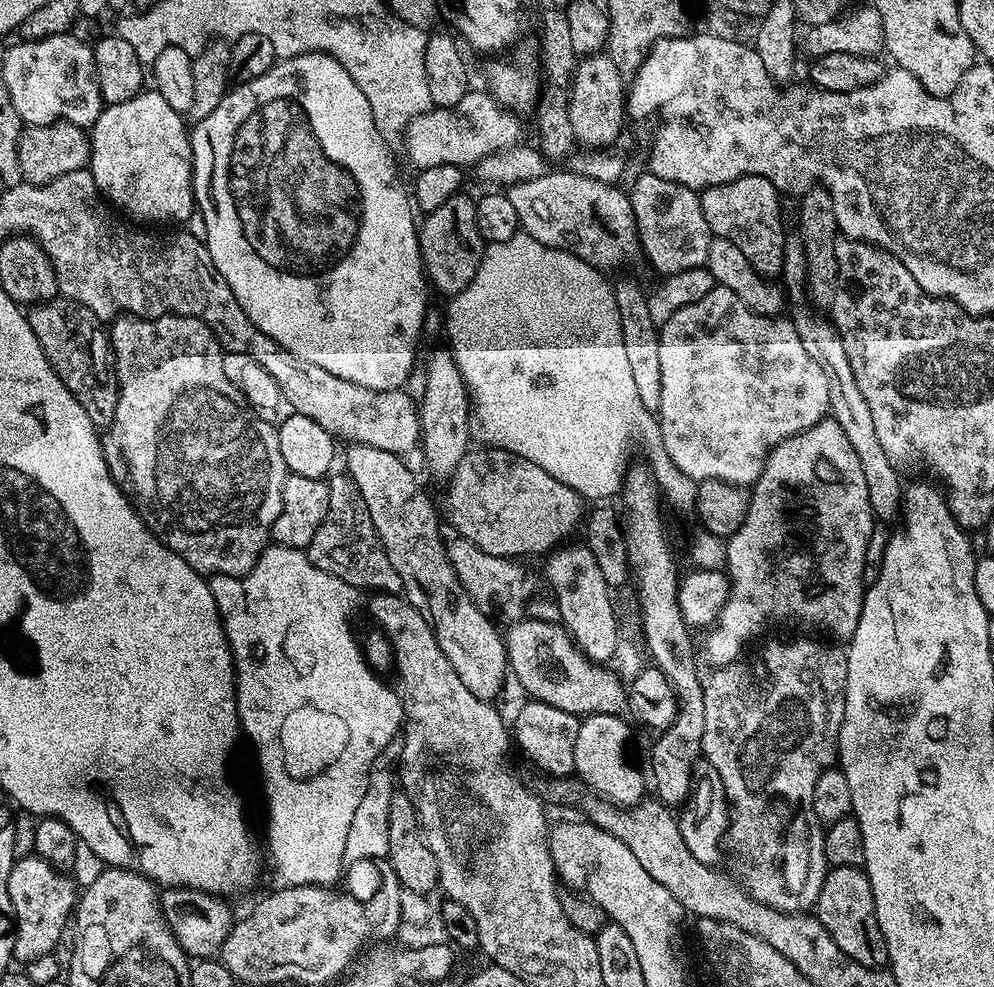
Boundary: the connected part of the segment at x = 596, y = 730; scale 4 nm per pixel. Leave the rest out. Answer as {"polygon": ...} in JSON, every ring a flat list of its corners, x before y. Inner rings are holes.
{"polygon":[[597,712,583,717,578,726,578,738,574,742,574,772,597,796,603,796,612,804,631,806,645,799,644,776,628,753,628,739,632,732,625,717,611,712]]}

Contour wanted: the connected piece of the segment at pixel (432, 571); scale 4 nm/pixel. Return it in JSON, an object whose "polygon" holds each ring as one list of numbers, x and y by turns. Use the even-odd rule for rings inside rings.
{"polygon":[[349,443,348,453,344,456,347,475,358,486,362,498,366,502,366,510,370,510,370,522,374,522,374,530,386,550,386,558,390,558,390,566,398,570,398,578,402,578,403,595,408,603,413,604,426,618,432,628,438,646,442,646,442,654,450,658,450,666,462,678,466,690,479,700,495,701,503,693,504,680,510,669,508,666,508,649,505,637,492,625,492,616,483,612,470,598,470,594,462,586,458,574,448,557,448,546,445,537,440,537,440,524,436,521,436,510,427,494,420,492,416,485,416,476,403,463,401,457,386,450,378,450,374,446]]}

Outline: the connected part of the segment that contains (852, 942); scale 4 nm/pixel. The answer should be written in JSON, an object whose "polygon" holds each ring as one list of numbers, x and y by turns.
{"polygon":[[863,867,832,868,822,882,814,915,822,922,822,926,826,926,826,930,834,938,834,942,838,942,840,949,850,958,854,958,854,962,867,968,887,965,886,938,882,938,882,930,878,926,874,890]]}

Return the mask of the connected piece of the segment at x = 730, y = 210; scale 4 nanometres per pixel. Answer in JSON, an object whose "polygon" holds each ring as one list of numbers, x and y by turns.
{"polygon":[[743,176,734,182,710,186,699,193,702,213,709,223,713,237,734,242,746,258,769,278,776,278,784,271,784,216,780,213,781,193,774,185,761,176]]}

